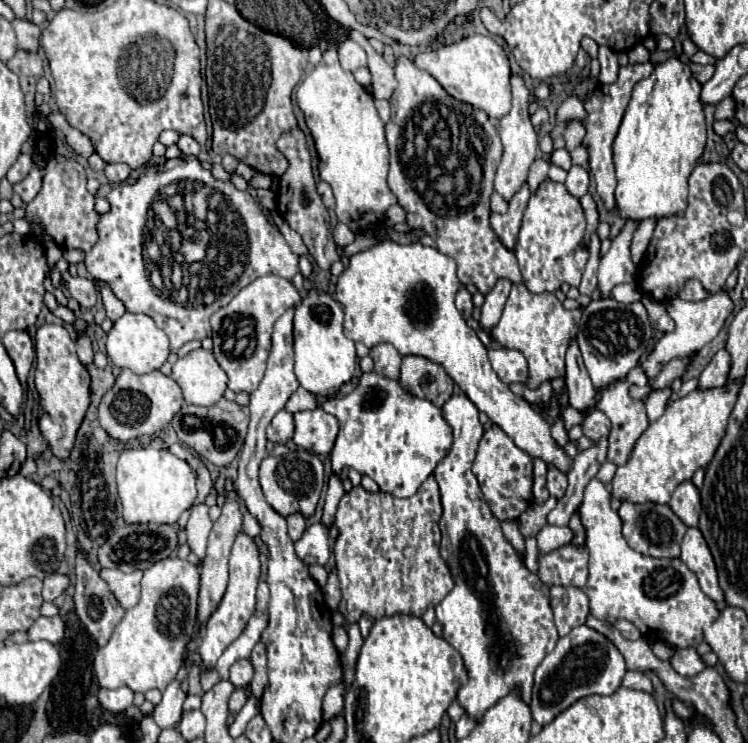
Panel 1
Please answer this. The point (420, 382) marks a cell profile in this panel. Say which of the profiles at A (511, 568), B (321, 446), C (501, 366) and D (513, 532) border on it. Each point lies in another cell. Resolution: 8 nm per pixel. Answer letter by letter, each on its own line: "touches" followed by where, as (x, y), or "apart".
A: touches (446, 400)
B: apart
C: apart
D: apart

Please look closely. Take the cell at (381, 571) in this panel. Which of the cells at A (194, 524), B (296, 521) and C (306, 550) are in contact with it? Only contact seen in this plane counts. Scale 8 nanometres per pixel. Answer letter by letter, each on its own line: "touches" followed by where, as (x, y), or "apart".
A: apart
B: apart
C: touches (331, 550)

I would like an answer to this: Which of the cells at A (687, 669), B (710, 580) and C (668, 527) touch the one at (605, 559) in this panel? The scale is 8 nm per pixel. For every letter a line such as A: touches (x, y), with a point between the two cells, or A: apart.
A: touches (686, 647)
B: touches (697, 580)
C: touches (635, 549)

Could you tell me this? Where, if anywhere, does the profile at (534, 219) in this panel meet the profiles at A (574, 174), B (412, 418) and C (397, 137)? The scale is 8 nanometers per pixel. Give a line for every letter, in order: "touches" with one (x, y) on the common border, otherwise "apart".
A: touches (570, 193)
B: apart
C: touches (518, 266)

